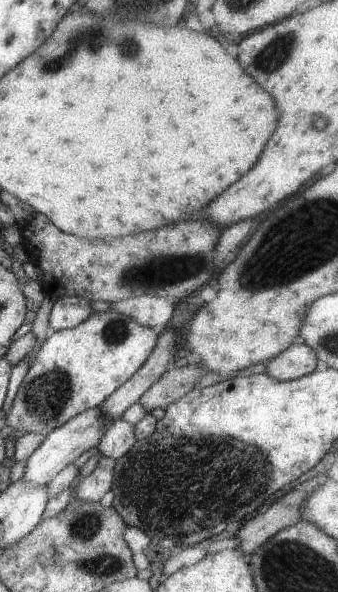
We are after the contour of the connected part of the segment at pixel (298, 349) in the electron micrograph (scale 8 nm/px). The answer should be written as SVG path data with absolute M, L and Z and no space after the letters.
M295 341L265 364L264 373L277 381L294 380L320 367L315 351L303 341Z

